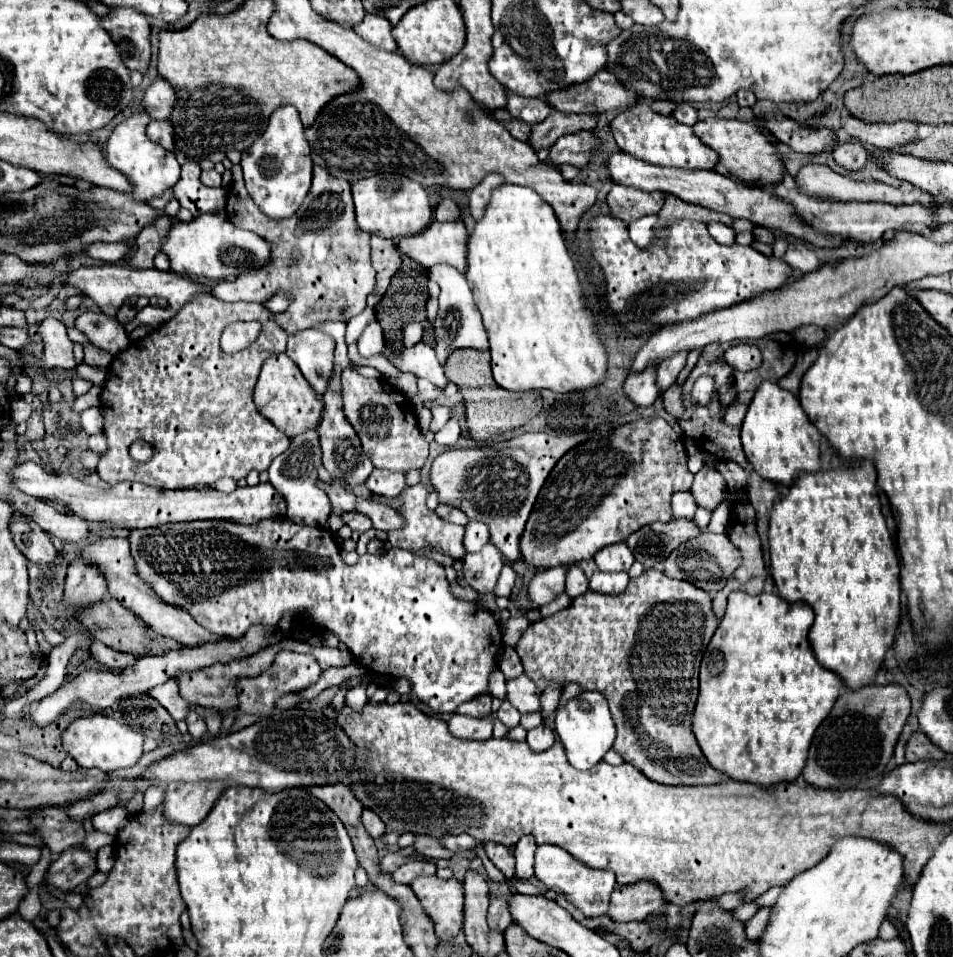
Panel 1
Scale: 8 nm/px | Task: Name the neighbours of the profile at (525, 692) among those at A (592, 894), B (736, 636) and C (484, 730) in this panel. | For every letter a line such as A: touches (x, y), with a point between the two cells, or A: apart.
A: apart
B: apart
C: apart

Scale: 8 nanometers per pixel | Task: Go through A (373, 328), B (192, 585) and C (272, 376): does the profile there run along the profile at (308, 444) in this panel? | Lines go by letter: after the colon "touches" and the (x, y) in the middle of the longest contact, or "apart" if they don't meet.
A: apart
B: touches (303, 525)
C: touches (303, 432)

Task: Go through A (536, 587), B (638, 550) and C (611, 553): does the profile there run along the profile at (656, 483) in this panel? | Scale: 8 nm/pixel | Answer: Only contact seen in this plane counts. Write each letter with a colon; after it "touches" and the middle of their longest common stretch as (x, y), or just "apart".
A: touches (551, 567)
B: touches (647, 525)
C: touches (608, 544)

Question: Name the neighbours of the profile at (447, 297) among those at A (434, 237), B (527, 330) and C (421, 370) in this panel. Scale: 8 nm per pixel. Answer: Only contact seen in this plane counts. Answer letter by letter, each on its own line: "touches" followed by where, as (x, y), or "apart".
A: touches (448, 264)
B: touches (478, 310)
C: touches (435, 356)

